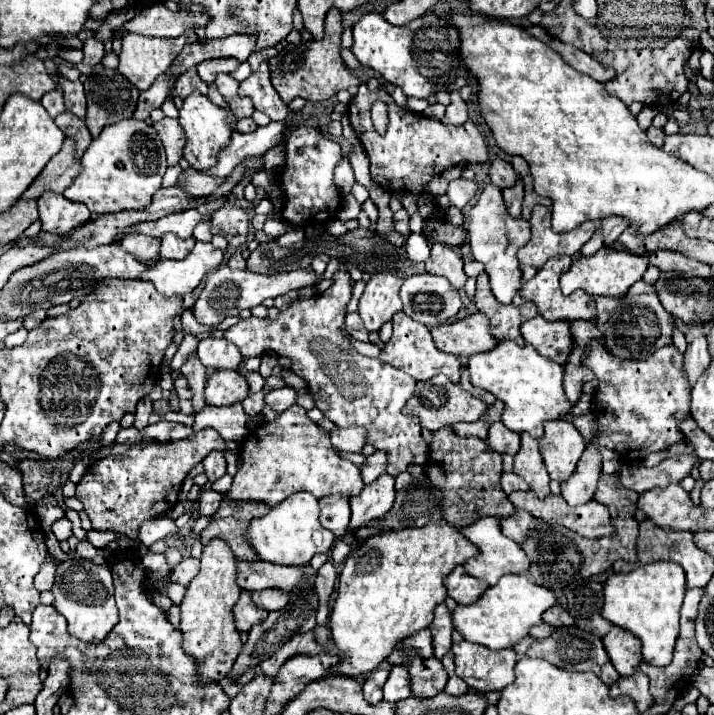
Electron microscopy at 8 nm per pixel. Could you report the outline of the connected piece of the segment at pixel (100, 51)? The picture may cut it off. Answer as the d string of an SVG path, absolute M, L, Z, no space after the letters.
M90 37L84 41L84 63L86 65L98 65L102 61L104 53L106 53L104 43L100 39Z

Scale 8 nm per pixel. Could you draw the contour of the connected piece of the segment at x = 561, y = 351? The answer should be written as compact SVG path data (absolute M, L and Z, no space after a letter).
M540 315L526 321L522 327L522 337L540 355L564 365L570 355L570 321L546 321Z

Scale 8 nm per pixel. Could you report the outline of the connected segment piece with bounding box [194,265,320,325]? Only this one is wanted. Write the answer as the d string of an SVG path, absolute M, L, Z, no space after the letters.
M228 265L218 267L216 271L210 273L200 299L194 305L194 317L198 319L198 323L202 325L218 325L222 319L236 315L242 309L252 309L256 305L260 305L264 299L268 297L278 297L278 295L286 295L292 289L304 289L304 287L312 287L316 281L320 281L320 277L308 267L308 269L296 269L290 273L278 273L278 275L258 275L258 273L250 273L250 271L240 271L240 269L230 269Z

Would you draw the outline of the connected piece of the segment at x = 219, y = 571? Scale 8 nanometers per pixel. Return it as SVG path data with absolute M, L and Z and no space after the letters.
M212 539L202 551L200 573L186 587L186 595L180 603L180 631L184 637L182 649L198 663L198 677L202 681L218 683L220 679L228 677L242 649L240 631L234 625L232 613L232 607L236 605L242 591L236 585L236 563L238 559L230 553L230 547L220 539Z

